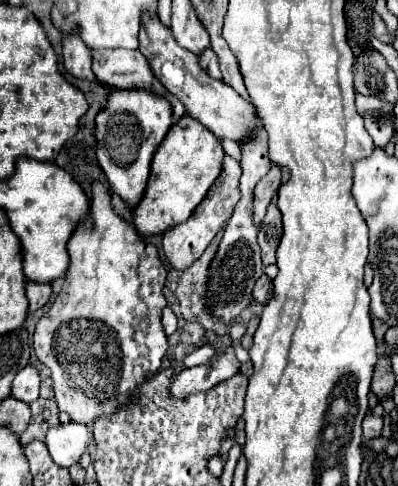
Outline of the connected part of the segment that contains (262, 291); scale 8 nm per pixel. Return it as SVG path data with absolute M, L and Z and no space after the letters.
M262 274L260 280L258 280L256 286L254 286L254 300L264 304L264 302L268 302L270 292L272 292L272 280L270 280L266 274Z

